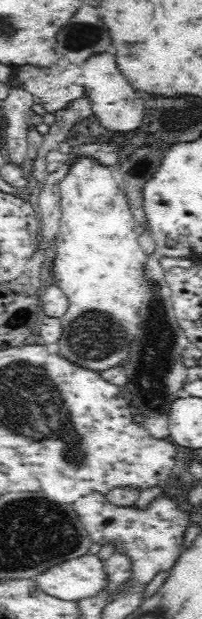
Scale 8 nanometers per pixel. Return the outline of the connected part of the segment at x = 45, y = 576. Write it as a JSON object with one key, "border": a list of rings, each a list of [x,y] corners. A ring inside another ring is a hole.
{"border":[[[93,554],[62,559],[43,570],[34,577],[35,584],[44,593],[68,601],[93,596],[106,582],[101,560]]]}

